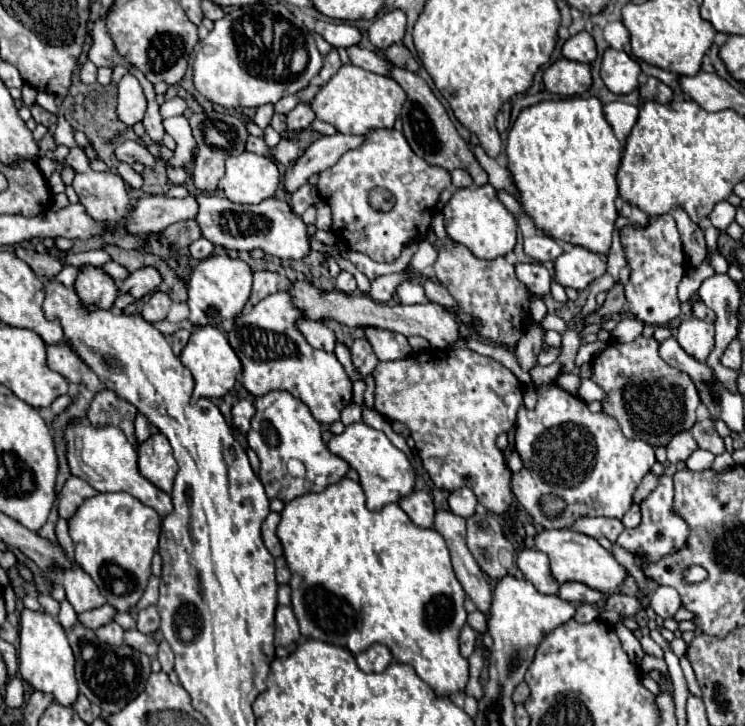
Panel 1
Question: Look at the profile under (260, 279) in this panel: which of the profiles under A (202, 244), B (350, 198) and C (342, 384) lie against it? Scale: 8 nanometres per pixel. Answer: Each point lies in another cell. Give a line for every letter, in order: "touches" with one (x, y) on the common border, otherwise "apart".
A: apart
B: apart
C: touches (266, 296)

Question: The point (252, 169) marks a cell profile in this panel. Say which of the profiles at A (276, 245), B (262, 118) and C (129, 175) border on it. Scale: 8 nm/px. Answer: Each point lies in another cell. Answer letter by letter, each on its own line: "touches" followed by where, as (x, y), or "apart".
A: touches (245, 203)
B: apart
C: apart

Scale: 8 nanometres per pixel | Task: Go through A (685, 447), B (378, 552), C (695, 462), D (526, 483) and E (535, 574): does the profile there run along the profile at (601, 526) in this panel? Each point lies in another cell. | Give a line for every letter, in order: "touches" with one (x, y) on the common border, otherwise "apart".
A: apart
B: apart
C: apart
D: touches (595, 516)
E: apart

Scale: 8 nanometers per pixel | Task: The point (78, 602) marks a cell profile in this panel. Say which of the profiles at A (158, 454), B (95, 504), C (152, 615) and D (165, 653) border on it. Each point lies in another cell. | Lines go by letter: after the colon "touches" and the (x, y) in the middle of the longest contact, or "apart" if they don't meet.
A: apart
B: touches (93, 581)
C: apart
D: apart

